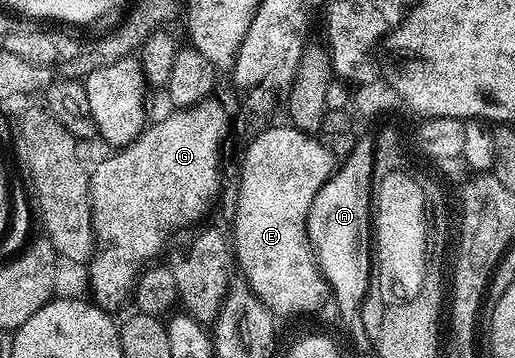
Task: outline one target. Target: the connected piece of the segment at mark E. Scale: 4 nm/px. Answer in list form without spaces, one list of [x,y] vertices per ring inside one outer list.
[[[289,123],[277,125],[274,129],[265,129],[249,146],[245,149],[245,158],[241,161],[241,177],[237,181],[237,210],[233,214],[231,221],[233,221],[233,249],[235,252],[236,262],[241,265],[245,271],[247,283],[249,287],[261,298],[261,302],[269,309],[269,312],[274,315],[280,313],[311,313],[316,314],[322,304],[331,297],[331,290],[329,282],[326,281],[325,276],[321,274],[321,268],[317,265],[317,259],[313,256],[313,244],[309,242],[309,232],[307,231],[307,219],[311,211],[311,203],[315,199],[317,192],[323,187],[325,180],[333,174],[335,168],[335,160],[329,154],[329,149],[325,145],[320,145],[317,142],[316,136],[301,133],[300,130],[294,129]]]

